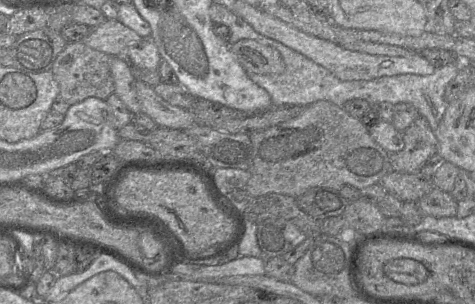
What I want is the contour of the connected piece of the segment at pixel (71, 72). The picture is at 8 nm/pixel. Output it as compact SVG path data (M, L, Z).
M82 41L68 42L56 57L51 72L59 86L59 97L70 105L89 97L106 100L114 93L111 56L88 47Z

